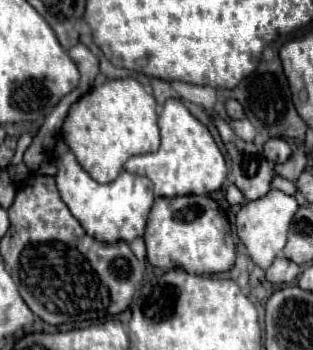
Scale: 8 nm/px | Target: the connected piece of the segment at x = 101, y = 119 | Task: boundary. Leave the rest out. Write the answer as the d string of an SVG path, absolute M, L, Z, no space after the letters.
M134 78L124 80L106 80L102 86L92 88L84 96L80 96L68 110L68 116L62 124L62 138L68 148L74 152L80 166L100 184L116 180L116 176L124 170L124 164L130 156L156 152L160 146L158 132L158 116L156 116L156 100L154 96Z

